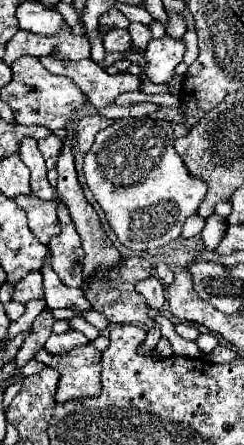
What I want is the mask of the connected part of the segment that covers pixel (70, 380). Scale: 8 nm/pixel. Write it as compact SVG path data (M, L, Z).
M92 344L72 348L62 356L50 356L46 350L40 350L34 354L34 358L56 368L62 374L56 390L56 402L96 396L100 392L102 354Z

